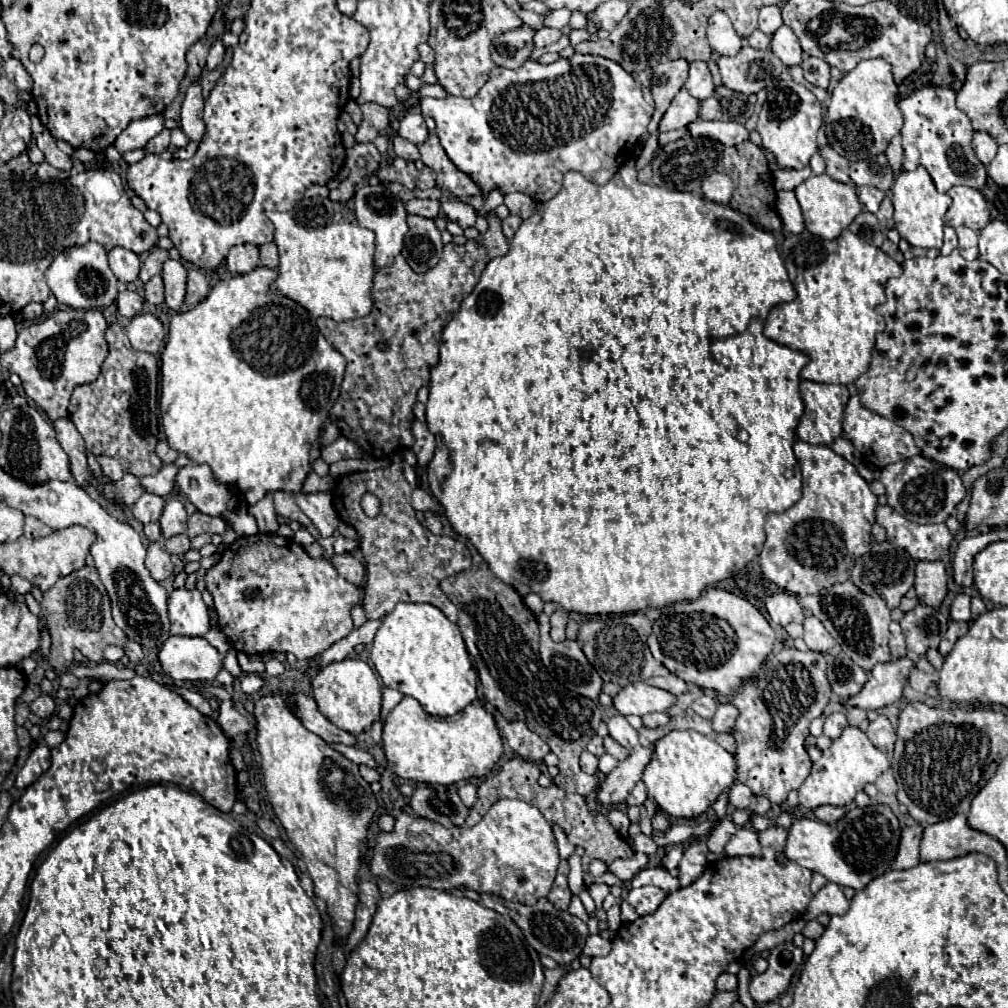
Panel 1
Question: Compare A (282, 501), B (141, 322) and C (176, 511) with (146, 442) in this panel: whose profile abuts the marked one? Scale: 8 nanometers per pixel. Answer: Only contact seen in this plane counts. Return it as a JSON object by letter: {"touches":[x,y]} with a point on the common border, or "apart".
{"A":"apart","B":{"touches":[132,345]},"C":"apart"}

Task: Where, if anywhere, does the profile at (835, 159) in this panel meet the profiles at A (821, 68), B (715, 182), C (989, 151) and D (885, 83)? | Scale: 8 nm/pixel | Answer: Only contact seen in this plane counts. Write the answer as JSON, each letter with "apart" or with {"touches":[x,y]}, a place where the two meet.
{"A":"apart","B":"apart","C":"apart","D":{"touches":[838,152]}}

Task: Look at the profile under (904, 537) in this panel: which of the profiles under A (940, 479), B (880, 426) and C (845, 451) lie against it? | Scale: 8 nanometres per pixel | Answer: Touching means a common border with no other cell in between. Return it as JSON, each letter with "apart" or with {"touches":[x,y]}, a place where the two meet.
{"A":{"touches":[912,520]},"B":"apart","C":"apart"}

